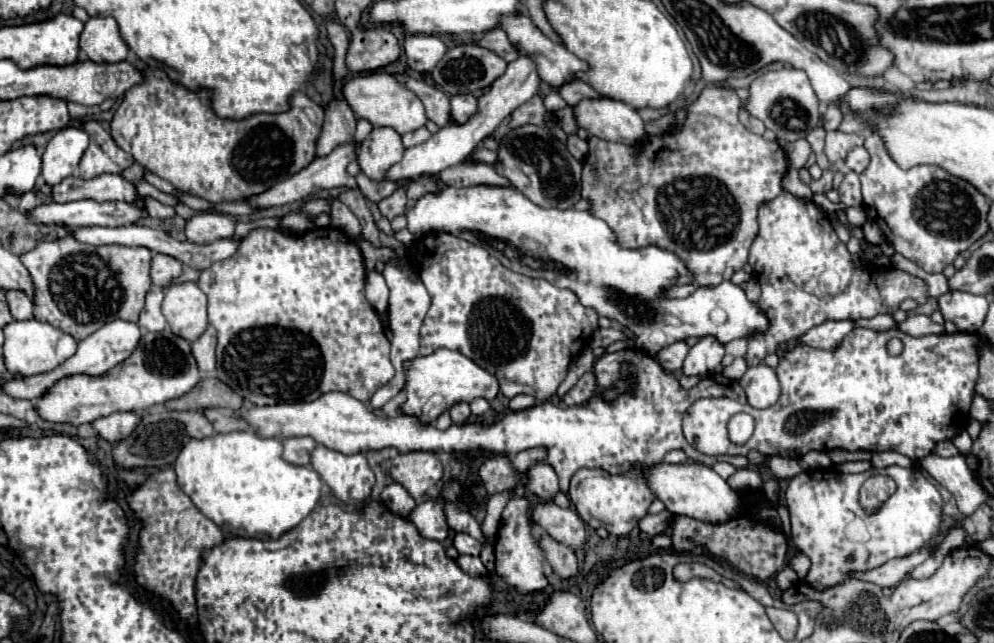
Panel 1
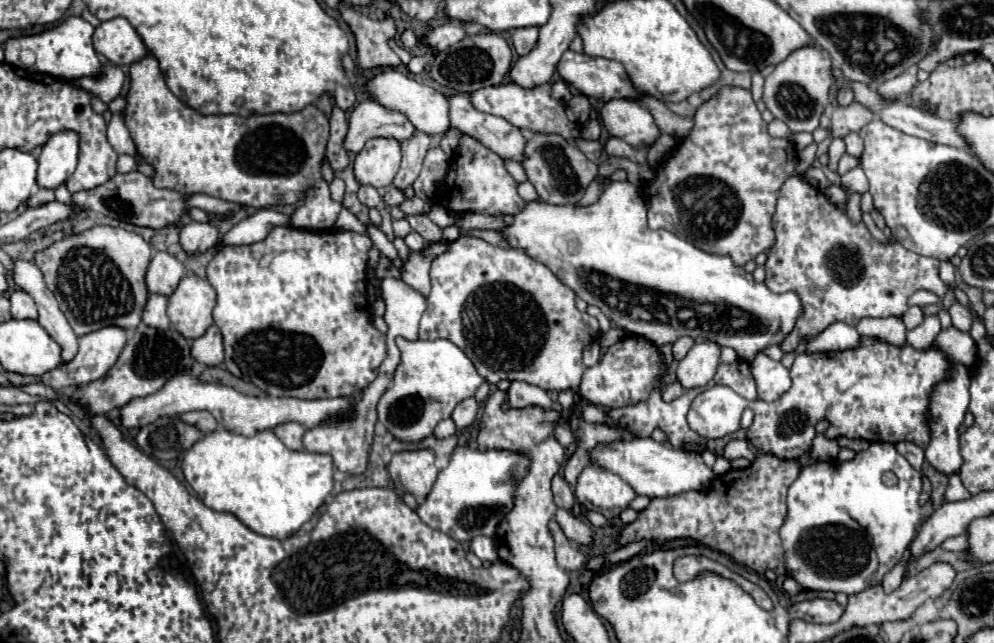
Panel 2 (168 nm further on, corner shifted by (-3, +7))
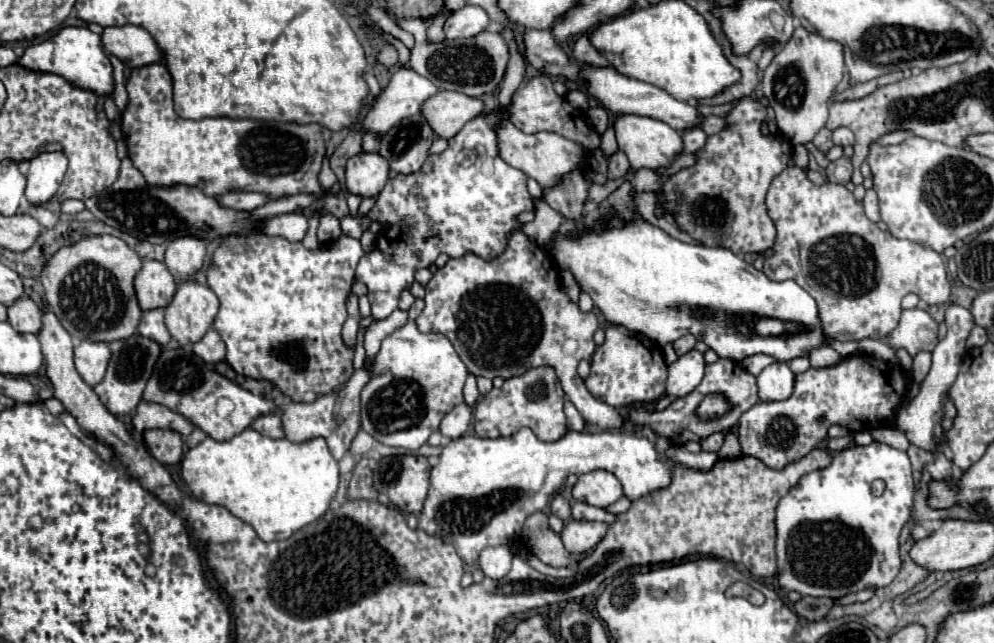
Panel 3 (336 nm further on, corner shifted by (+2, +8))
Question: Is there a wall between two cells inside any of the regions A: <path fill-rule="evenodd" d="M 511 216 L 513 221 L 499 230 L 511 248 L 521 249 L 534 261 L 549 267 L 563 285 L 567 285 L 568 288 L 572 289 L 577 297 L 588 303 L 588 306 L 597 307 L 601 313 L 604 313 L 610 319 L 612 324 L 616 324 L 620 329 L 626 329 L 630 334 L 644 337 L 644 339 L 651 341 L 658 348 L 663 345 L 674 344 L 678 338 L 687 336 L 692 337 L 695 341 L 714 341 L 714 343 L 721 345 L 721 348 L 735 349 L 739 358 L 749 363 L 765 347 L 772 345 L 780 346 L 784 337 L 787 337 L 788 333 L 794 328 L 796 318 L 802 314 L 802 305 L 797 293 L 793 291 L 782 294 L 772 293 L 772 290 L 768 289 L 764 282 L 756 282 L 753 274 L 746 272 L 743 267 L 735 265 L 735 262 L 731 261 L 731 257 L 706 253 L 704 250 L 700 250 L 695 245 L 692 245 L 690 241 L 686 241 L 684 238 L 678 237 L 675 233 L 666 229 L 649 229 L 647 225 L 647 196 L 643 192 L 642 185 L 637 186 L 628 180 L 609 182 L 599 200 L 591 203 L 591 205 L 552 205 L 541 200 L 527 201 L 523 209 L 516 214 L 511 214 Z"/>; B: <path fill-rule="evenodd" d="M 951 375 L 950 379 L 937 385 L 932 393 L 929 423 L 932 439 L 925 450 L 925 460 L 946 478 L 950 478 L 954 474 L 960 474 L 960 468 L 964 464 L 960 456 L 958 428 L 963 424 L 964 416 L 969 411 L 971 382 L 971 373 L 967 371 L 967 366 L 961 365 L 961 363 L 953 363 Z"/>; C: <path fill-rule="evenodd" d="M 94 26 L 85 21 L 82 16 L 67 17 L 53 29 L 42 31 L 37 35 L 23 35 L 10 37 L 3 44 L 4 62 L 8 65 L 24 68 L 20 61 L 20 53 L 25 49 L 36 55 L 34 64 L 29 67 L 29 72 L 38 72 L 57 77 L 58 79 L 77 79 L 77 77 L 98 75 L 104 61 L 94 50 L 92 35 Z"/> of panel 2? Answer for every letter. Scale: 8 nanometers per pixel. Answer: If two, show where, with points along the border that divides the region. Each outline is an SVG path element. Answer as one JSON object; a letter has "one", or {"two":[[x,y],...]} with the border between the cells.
{"A":"one","B":"one","C":"one"}

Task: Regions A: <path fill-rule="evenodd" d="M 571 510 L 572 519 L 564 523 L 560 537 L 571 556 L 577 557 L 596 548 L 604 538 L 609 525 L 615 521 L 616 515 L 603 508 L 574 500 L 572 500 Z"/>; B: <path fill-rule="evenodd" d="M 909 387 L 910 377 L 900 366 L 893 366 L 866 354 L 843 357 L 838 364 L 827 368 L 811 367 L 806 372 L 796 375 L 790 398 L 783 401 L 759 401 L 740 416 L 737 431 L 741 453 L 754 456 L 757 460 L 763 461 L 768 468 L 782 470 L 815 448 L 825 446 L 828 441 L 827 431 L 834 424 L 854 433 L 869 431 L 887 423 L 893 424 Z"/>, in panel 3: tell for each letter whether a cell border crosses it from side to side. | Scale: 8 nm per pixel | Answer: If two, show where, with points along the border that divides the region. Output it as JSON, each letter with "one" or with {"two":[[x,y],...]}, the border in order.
{"A":{"two":[[572,519],[597,520],[609,524]]},"B":"one"}

